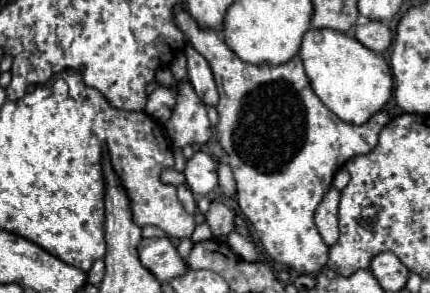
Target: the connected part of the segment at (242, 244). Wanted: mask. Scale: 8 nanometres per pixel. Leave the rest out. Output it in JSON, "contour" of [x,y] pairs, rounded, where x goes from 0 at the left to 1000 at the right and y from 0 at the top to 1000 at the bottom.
{"contour":[[[535,795],[530,802],[530,843],[540,843],[549,857],[549,870],[558,870],[572,891],[595,891],[595,877],[600,877],[591,829],[558,795]]]}

